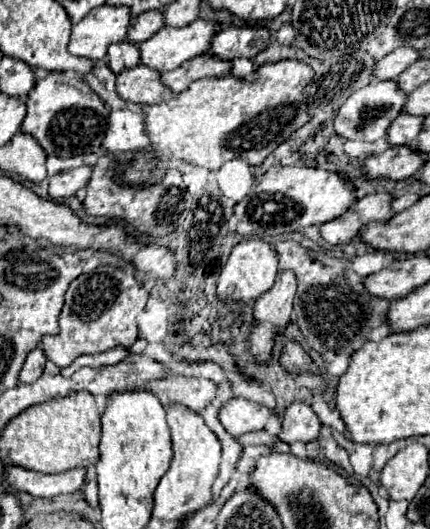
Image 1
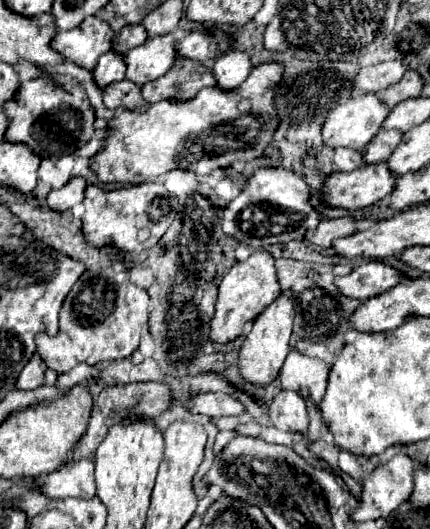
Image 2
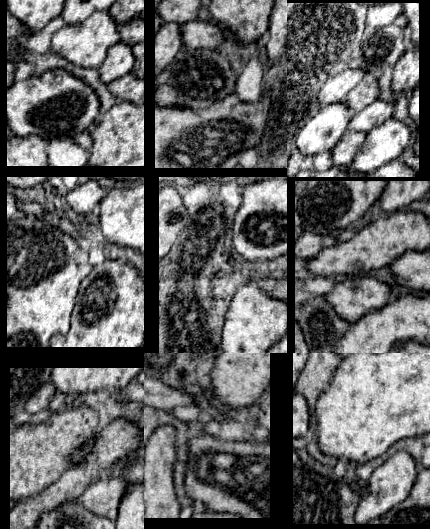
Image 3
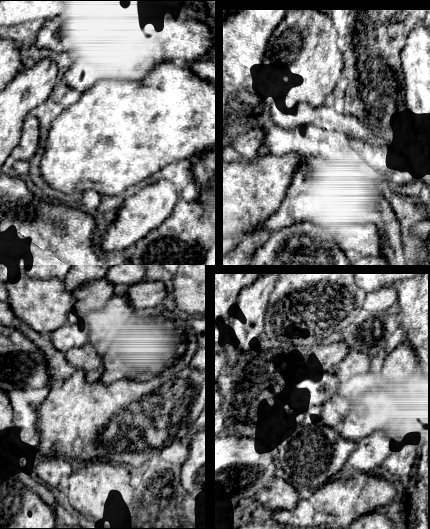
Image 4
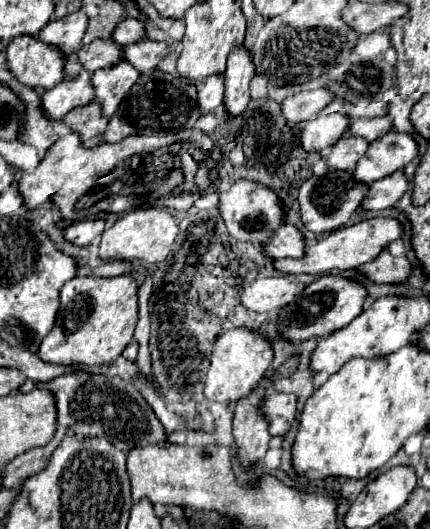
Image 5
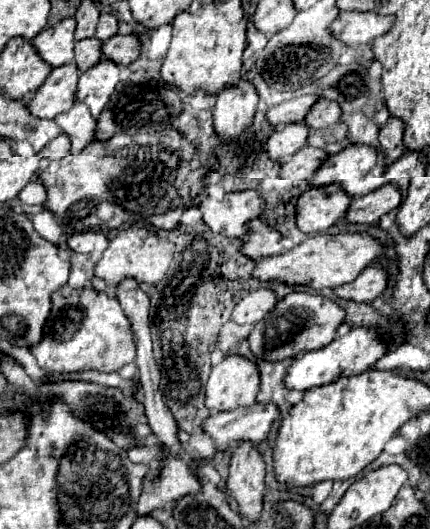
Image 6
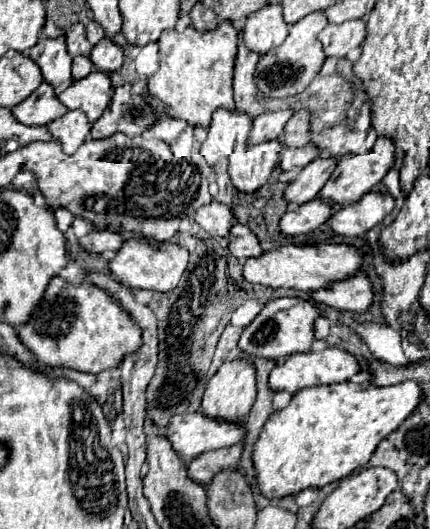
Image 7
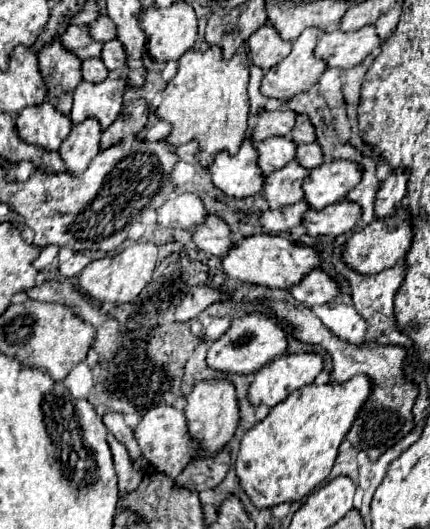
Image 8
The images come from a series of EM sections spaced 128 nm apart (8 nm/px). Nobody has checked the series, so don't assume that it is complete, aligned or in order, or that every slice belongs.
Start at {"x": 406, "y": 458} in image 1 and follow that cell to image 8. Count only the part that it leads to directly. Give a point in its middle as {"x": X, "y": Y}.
{"x": 326, "y": 507}

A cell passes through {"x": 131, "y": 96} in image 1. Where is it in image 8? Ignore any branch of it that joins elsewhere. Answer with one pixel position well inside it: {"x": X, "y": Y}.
{"x": 83, "y": 145}

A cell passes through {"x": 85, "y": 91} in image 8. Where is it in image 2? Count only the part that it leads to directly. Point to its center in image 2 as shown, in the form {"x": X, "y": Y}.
{"x": 152, "y": 61}

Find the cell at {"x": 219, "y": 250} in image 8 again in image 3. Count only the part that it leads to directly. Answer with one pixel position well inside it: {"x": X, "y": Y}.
{"x": 309, "y": 245}

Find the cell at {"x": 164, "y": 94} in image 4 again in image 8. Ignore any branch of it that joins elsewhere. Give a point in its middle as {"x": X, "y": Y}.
{"x": 301, "y": 445}

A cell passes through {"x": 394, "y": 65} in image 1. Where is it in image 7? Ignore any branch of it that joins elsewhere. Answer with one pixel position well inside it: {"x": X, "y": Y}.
{"x": 269, "y": 126}

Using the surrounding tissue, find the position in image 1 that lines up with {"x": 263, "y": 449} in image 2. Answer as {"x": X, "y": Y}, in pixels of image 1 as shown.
{"x": 270, "y": 463}

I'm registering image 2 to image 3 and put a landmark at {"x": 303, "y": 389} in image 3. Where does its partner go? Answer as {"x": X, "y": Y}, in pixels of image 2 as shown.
{"x": 290, "y": 382}

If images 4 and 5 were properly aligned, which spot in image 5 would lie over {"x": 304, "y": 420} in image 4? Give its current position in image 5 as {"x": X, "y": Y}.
{"x": 328, "y": 160}

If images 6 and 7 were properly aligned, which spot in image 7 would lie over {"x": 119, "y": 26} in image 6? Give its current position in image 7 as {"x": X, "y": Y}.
{"x": 115, "y": 31}

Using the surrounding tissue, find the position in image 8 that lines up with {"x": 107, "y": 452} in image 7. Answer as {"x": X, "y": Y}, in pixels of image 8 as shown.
{"x": 98, "y": 450}

